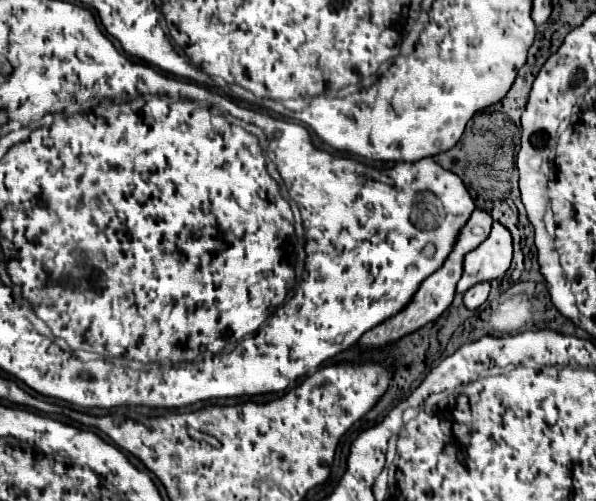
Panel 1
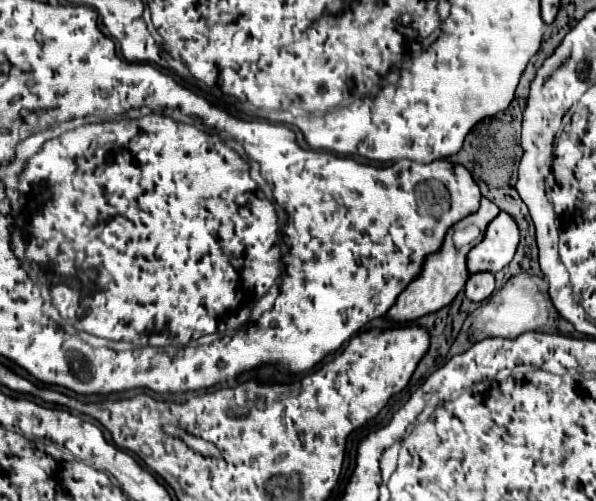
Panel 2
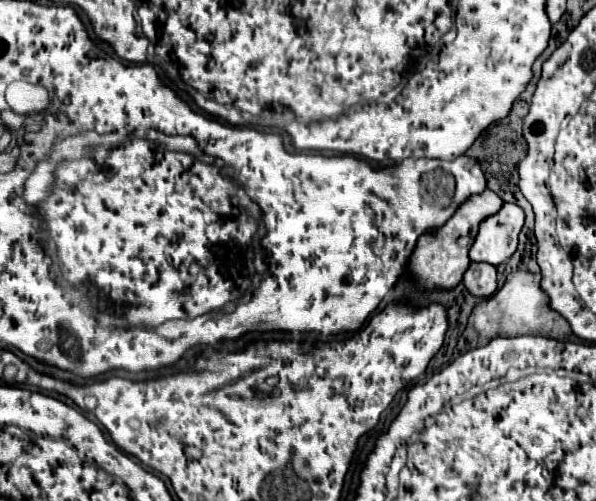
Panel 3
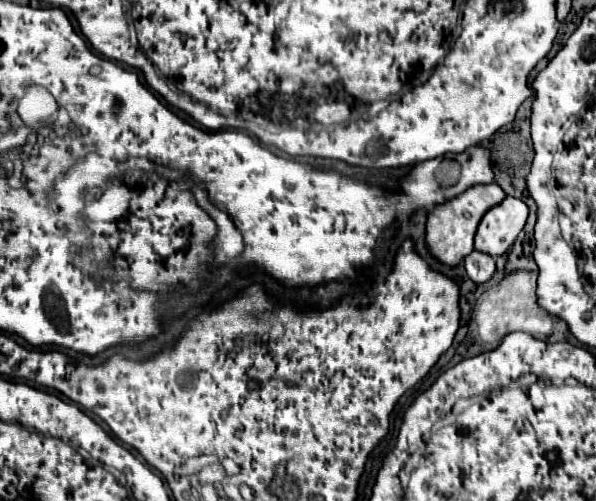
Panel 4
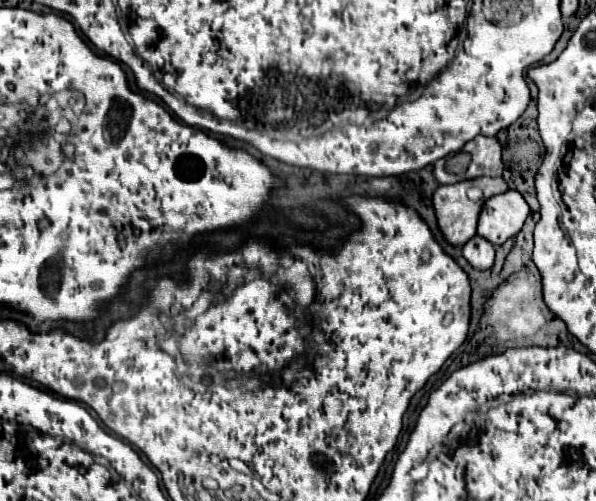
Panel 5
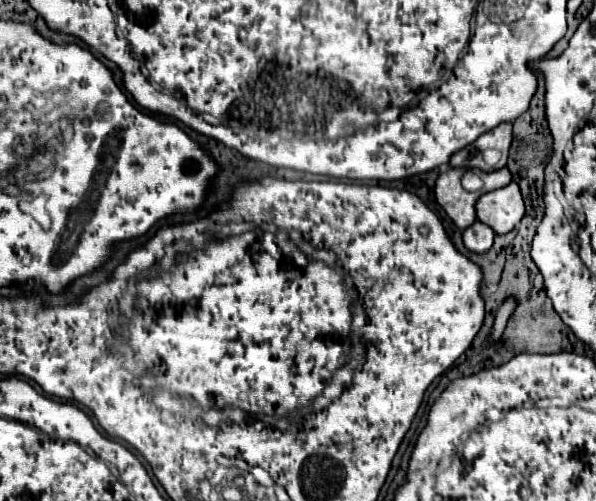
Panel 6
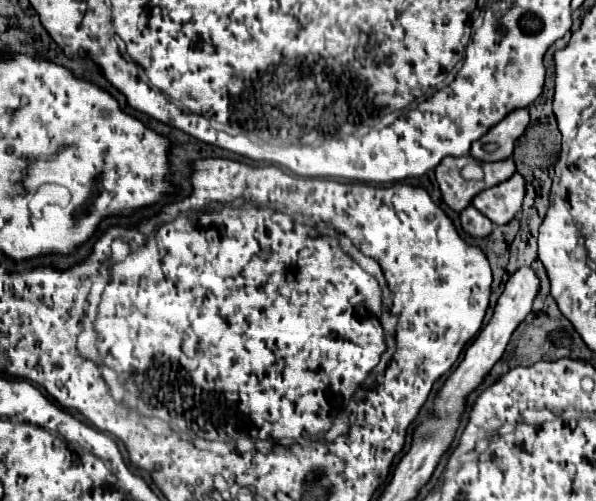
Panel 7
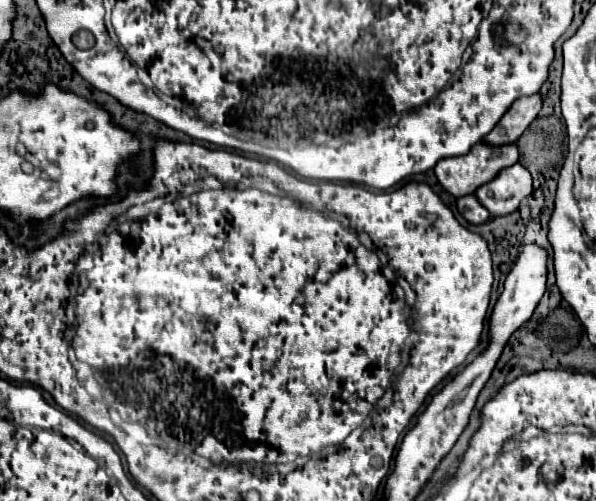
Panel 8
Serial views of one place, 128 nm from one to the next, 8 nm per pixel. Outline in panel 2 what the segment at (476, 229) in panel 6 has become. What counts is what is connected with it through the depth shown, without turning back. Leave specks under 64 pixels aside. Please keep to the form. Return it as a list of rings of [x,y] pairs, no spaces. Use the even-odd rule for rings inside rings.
[[[476,272],[466,282],[466,296],[472,302],[484,302],[494,292],[494,274],[492,272]]]

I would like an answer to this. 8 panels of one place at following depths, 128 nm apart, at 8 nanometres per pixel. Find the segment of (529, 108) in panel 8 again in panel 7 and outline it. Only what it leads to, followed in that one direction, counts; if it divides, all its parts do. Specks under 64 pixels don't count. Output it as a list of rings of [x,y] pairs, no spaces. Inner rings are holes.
[[[516,108],[514,112],[510,112],[510,116],[506,116],[506,120],[502,120],[502,124],[496,124],[494,128],[490,128],[490,132],[486,132],[486,136],[482,136],[482,140],[474,142],[470,154],[484,162],[508,158],[514,150],[514,142],[524,134],[528,124],[528,108]]]

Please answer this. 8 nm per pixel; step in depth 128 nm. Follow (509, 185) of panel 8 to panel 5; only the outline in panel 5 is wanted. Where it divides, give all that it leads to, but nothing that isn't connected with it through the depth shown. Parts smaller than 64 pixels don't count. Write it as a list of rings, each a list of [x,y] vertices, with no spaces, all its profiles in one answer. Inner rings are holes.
[[[506,190],[484,202],[478,220],[478,234],[492,244],[504,244],[522,230],[528,214],[530,208],[526,200],[516,190]]]

